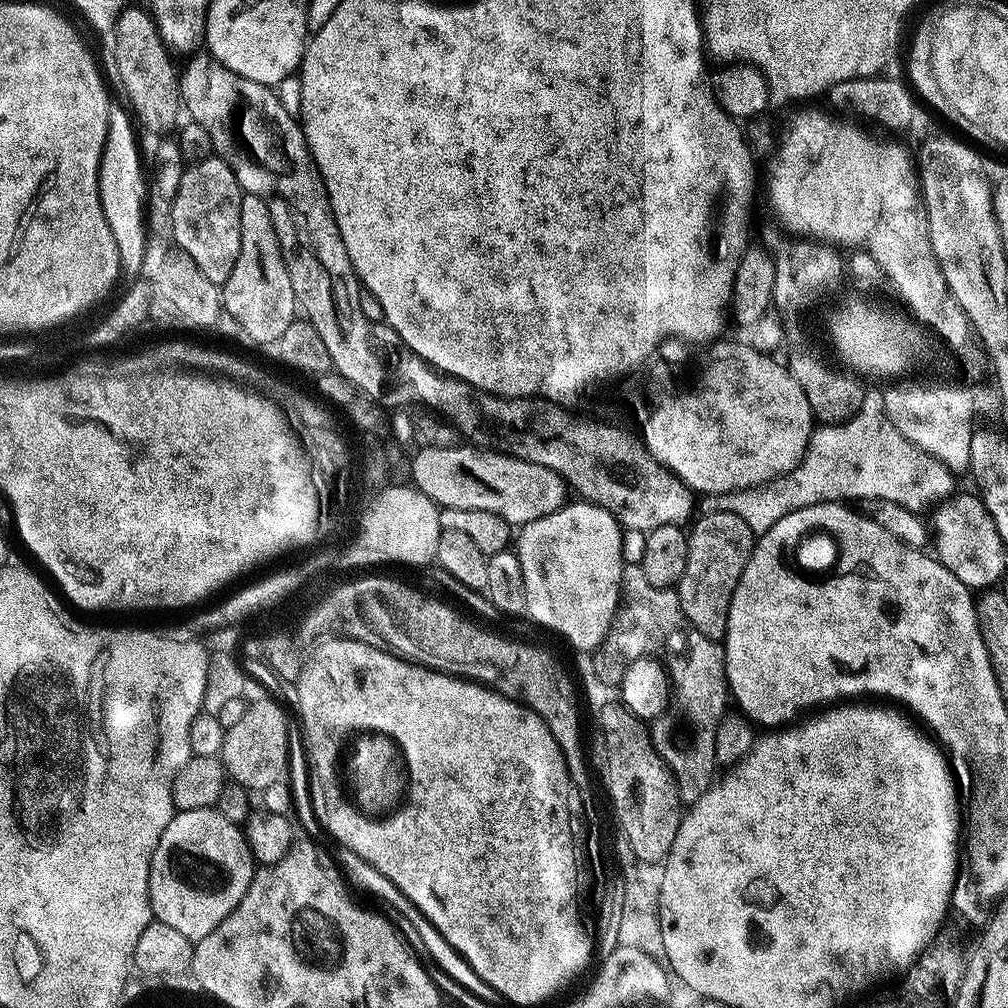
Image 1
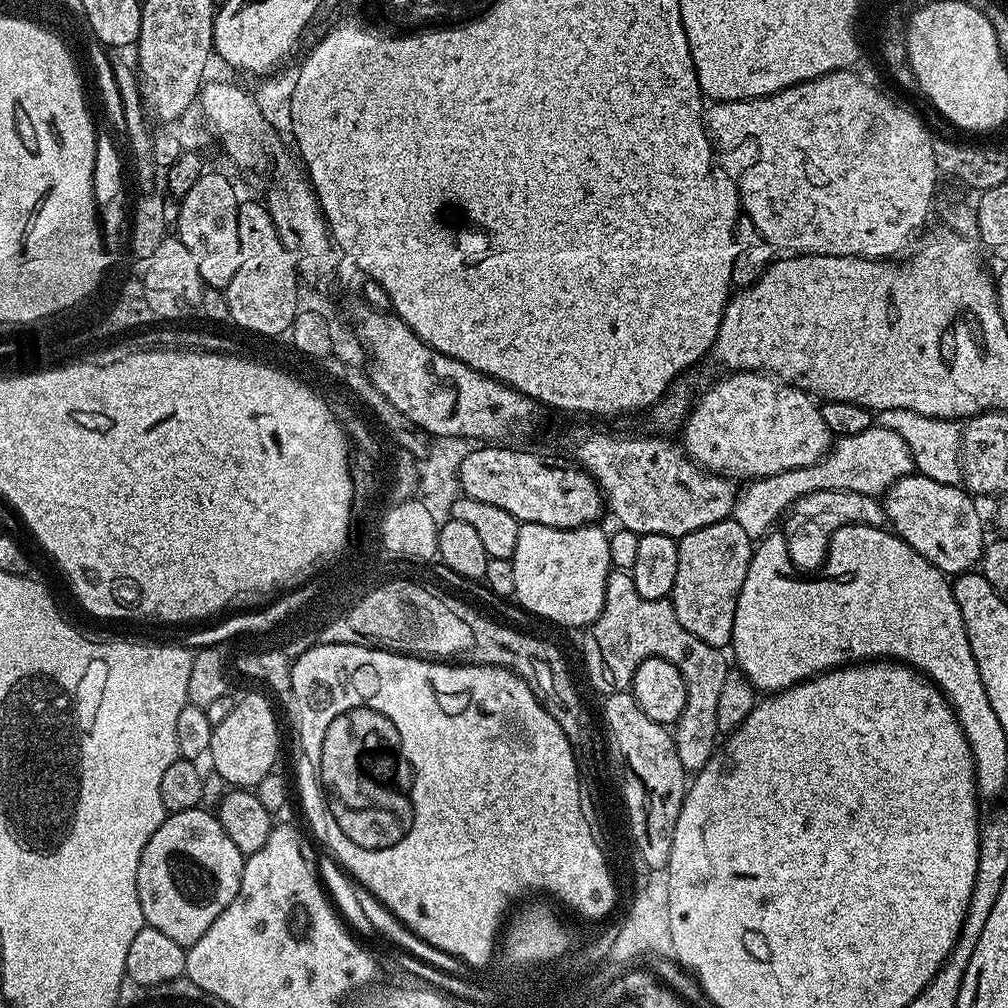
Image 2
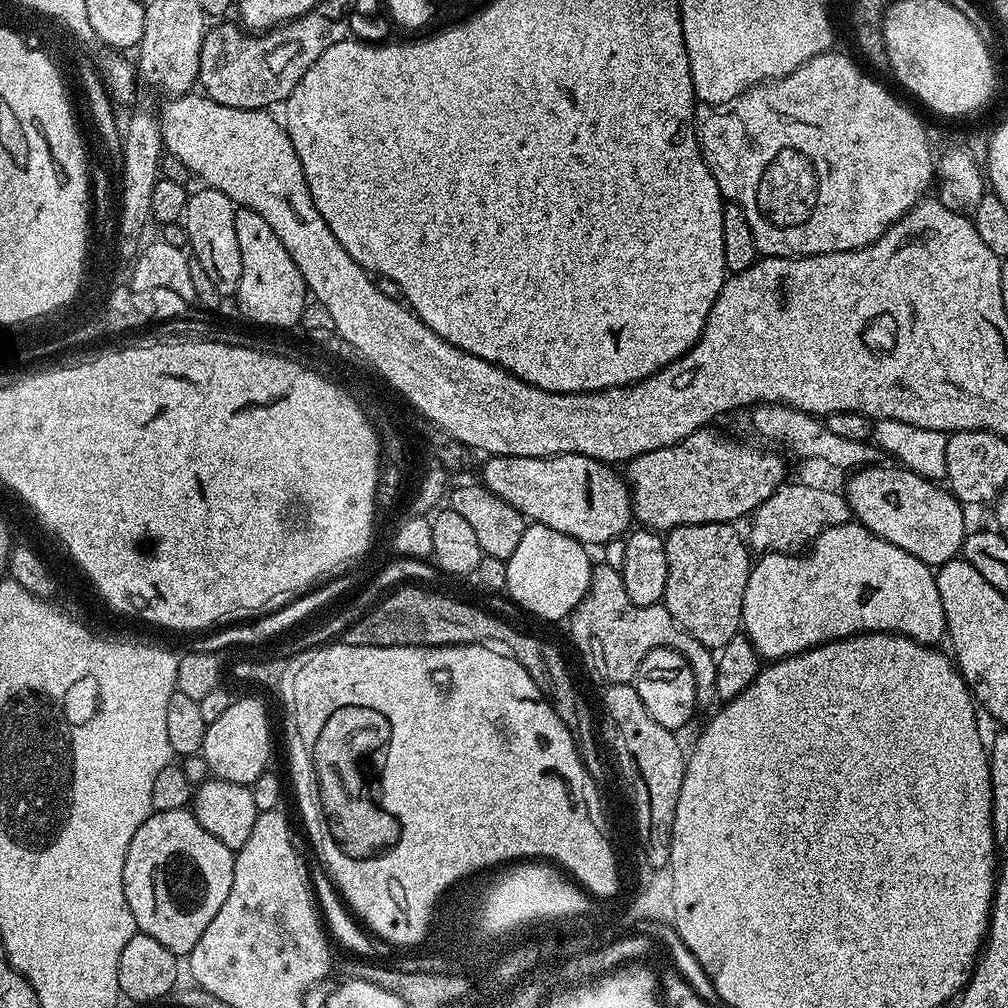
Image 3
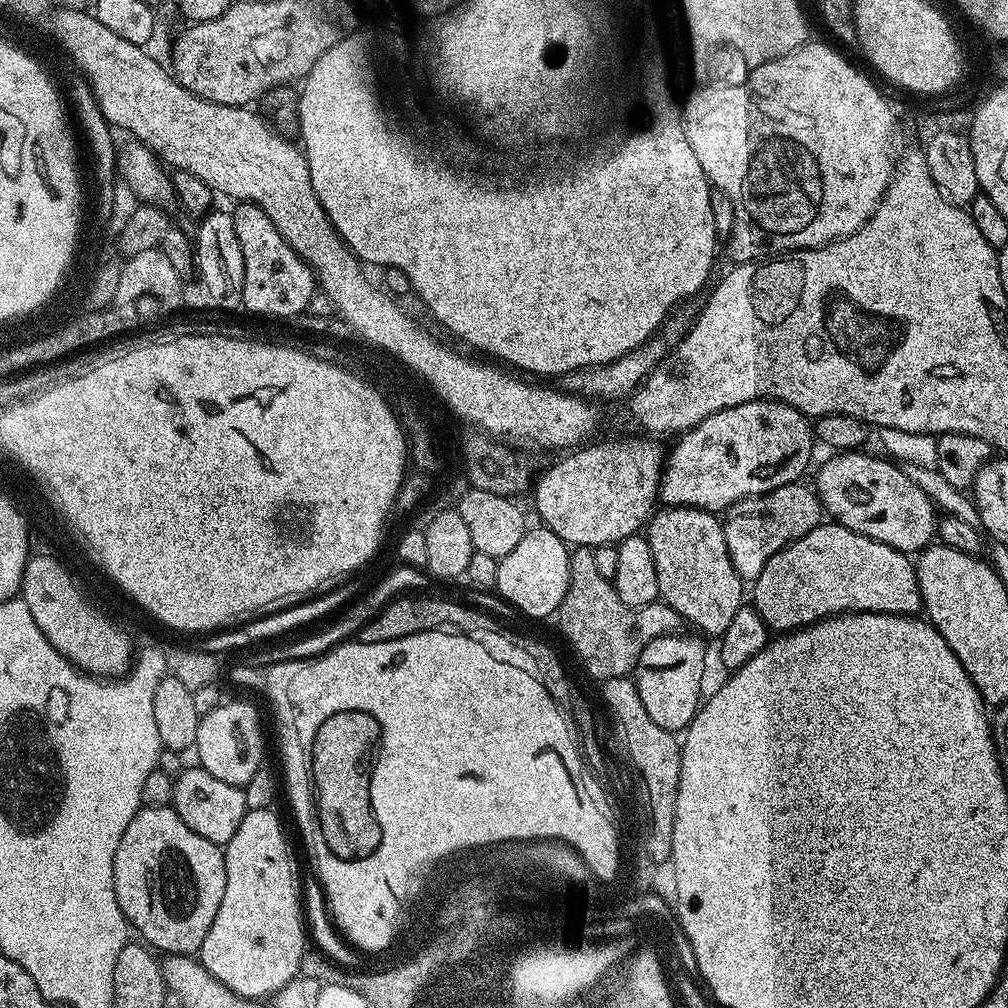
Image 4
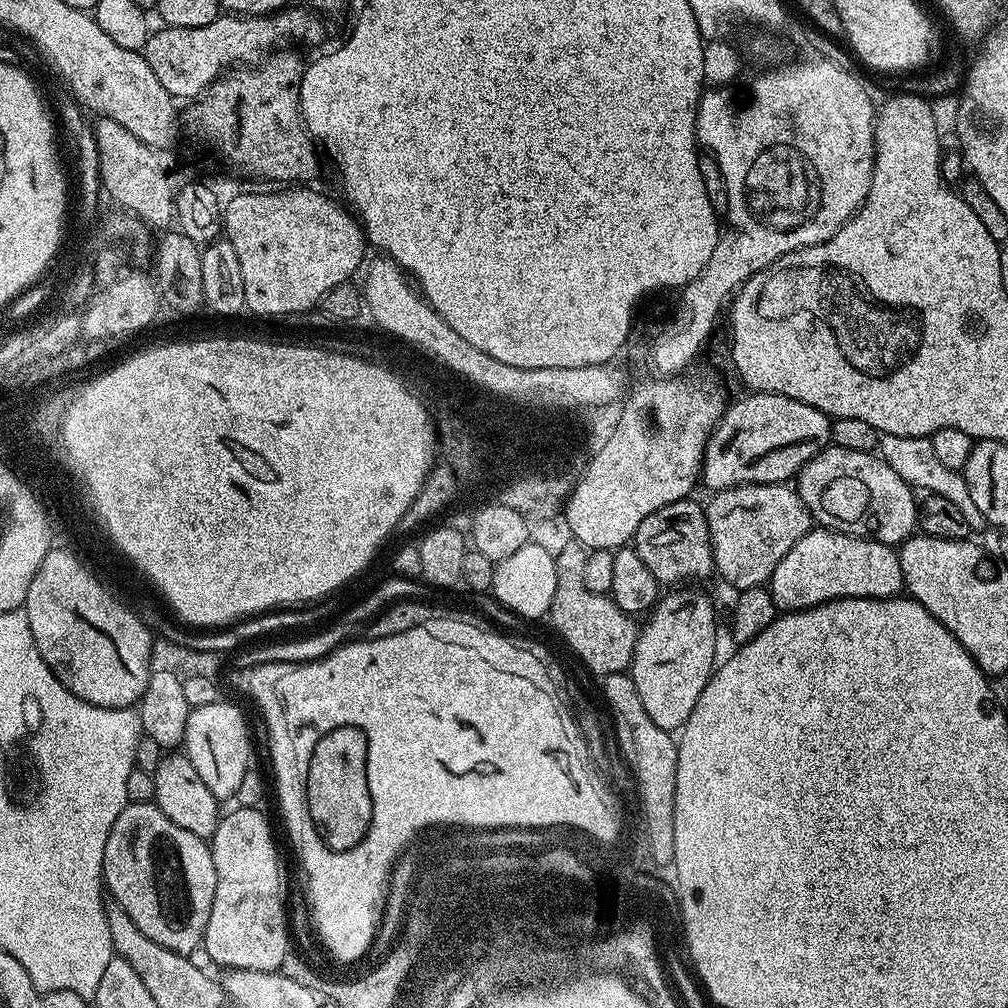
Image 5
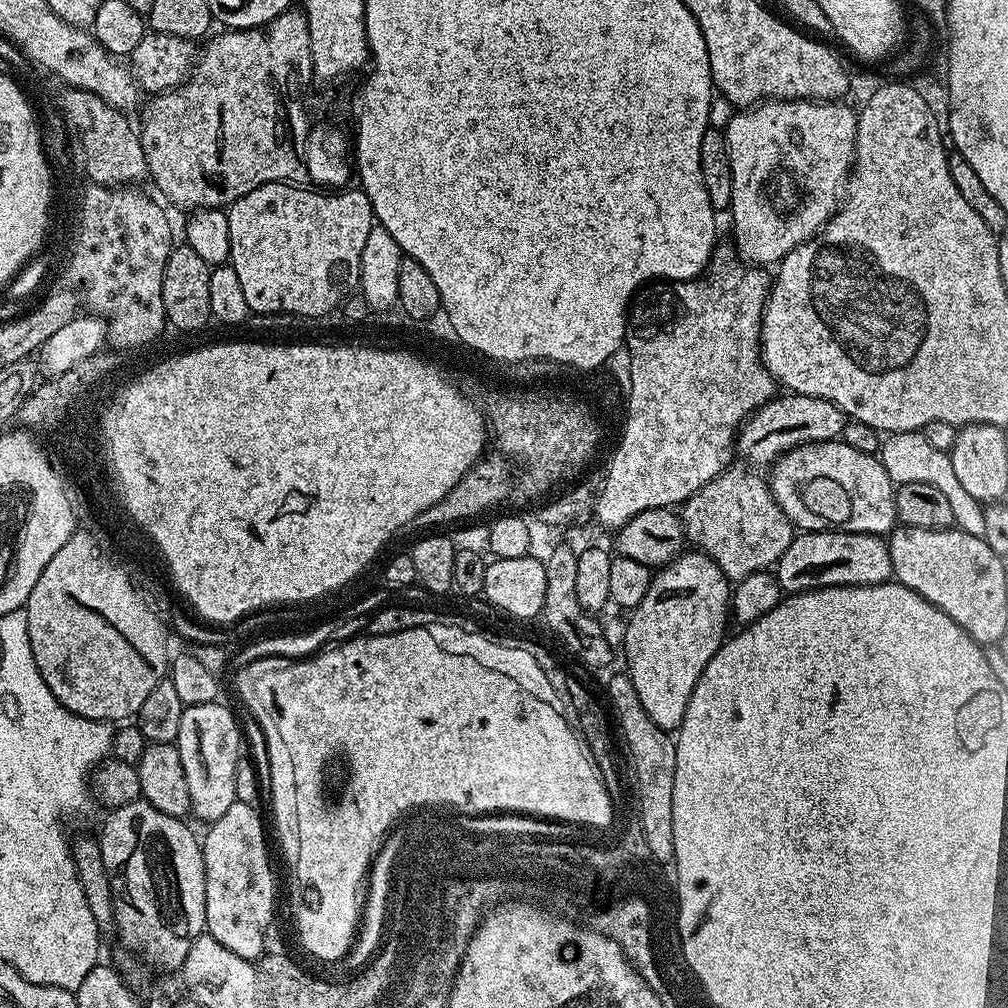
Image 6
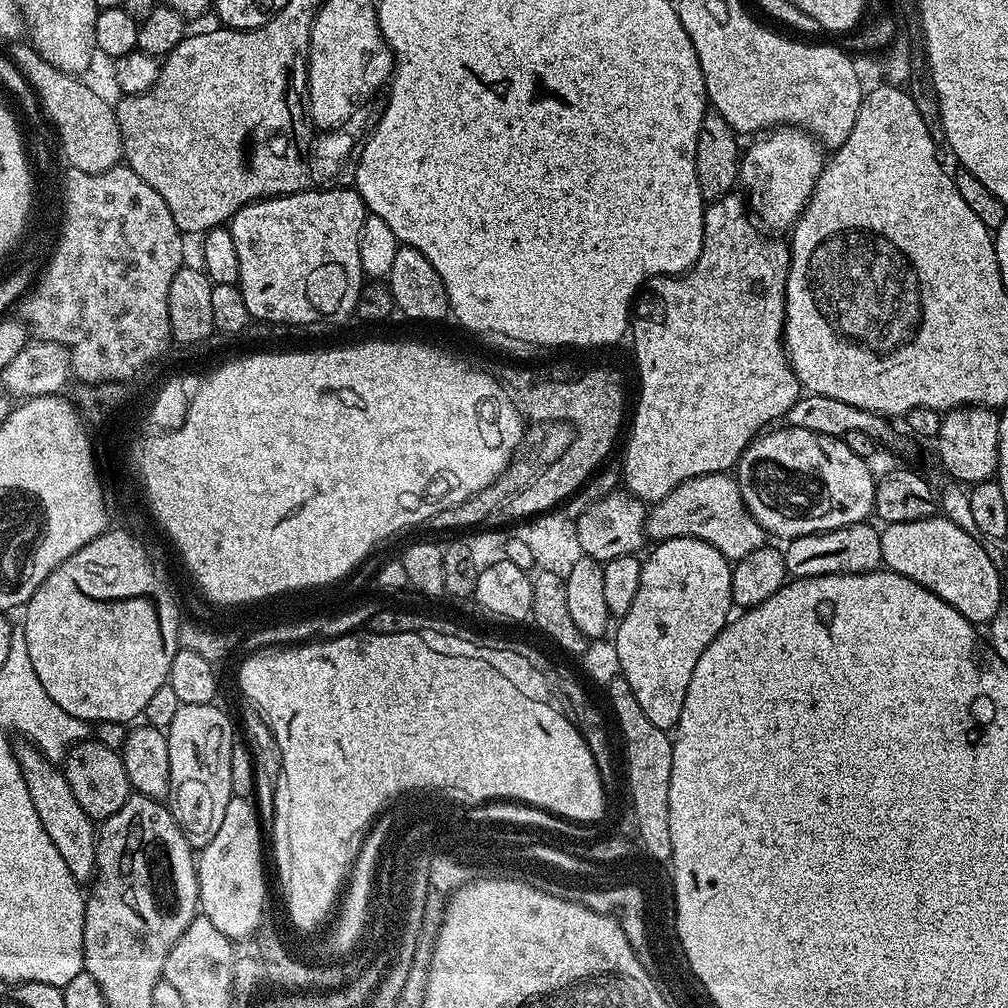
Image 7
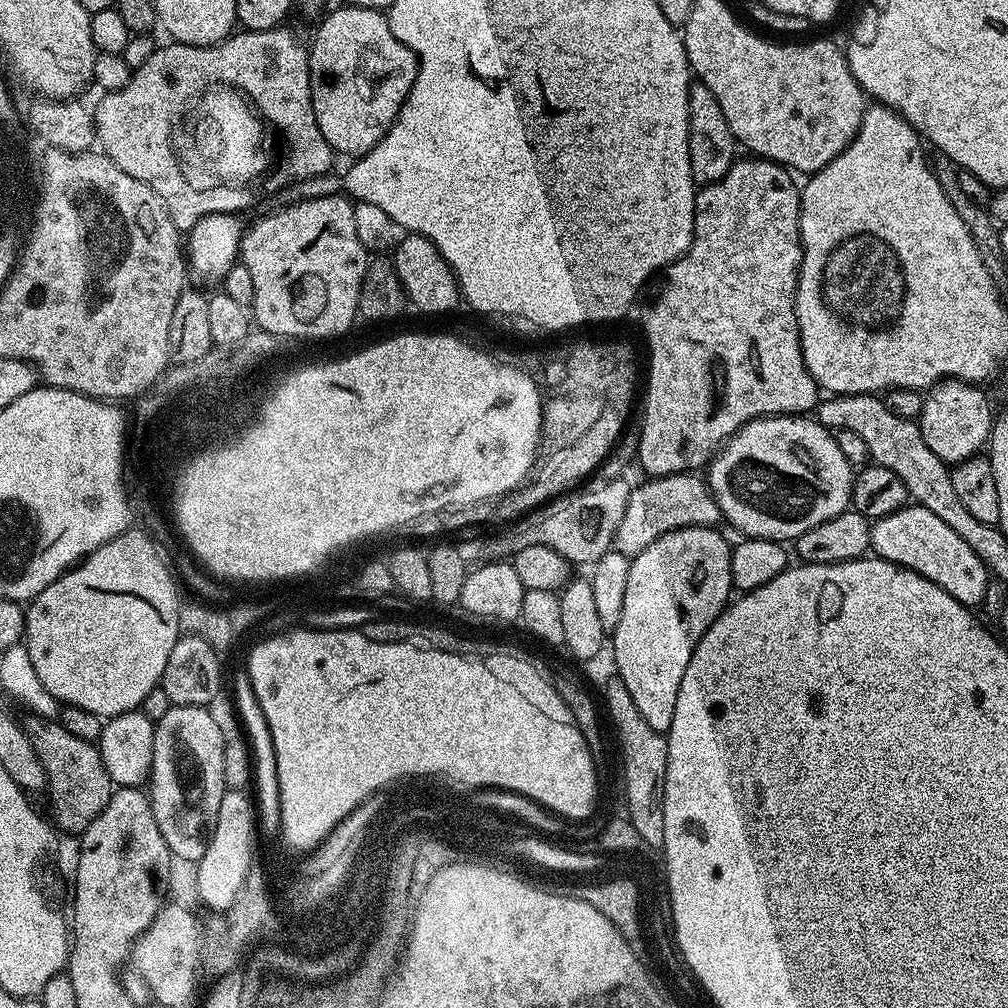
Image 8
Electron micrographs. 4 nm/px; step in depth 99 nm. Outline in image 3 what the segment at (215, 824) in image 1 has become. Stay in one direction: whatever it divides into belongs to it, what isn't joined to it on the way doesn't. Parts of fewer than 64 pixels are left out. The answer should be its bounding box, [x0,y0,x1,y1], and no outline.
[122,808,234,958]

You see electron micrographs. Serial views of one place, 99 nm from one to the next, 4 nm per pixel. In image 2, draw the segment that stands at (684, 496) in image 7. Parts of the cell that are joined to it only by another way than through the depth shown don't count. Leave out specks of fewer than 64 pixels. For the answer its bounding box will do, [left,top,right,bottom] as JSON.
[782,490,888,574]

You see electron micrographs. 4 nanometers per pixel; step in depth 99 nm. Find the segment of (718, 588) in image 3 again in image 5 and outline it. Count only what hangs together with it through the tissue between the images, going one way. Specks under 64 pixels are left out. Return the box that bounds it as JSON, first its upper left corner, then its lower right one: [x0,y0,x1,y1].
[634,498,713,586]

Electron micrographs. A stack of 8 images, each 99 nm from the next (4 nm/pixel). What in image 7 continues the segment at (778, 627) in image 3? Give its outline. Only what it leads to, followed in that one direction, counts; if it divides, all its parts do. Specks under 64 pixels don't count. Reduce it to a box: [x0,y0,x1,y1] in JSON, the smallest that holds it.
[783,522,884,578]

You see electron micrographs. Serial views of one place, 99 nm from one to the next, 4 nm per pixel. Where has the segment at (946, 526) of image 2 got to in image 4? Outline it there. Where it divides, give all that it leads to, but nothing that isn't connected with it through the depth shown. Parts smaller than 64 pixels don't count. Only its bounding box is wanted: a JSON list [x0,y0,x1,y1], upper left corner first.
[814,451,938,554]

